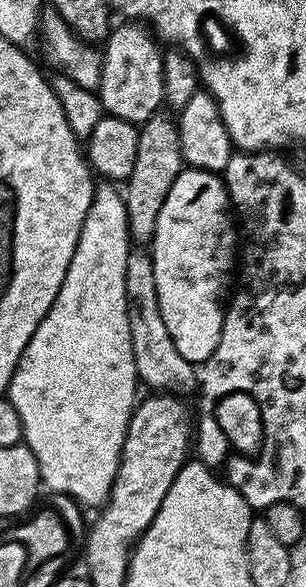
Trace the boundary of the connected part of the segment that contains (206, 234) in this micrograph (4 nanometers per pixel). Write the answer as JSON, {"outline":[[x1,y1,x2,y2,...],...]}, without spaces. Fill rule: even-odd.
{"outline":[[187,166,180,169,178,178,174,178,174,186,170,186,170,194,166,194,166,202,162,202,162,210,158,210,158,226,154,226,150,251,154,262,154,286,158,286,158,310,162,310,162,322,166,322,166,331,170,333,170,339,178,349,178,354,182,354,186,362,190,362,193,366,202,365,206,362,206,358,210,358,210,354,214,354,214,350,218,350,218,338,222,338,226,301,234,284,234,269,238,264,238,228,234,223,234,212,230,207,228,191,223,179,217,173]]}

